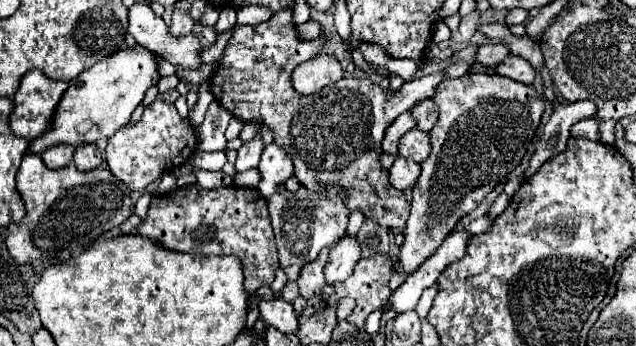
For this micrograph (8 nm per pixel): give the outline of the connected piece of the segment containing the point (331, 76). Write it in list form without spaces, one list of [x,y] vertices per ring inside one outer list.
[[[315,56],[293,70],[293,88],[303,94],[315,94],[327,84],[333,84],[343,78],[341,64],[331,56]]]

